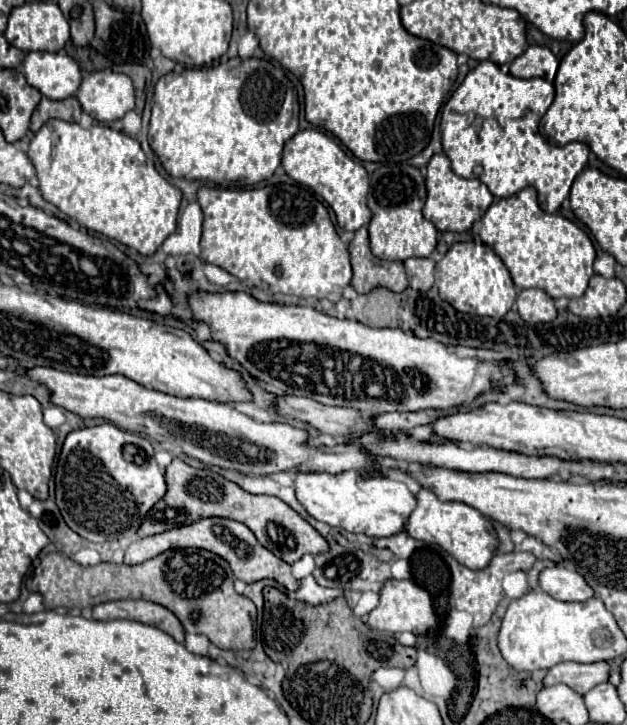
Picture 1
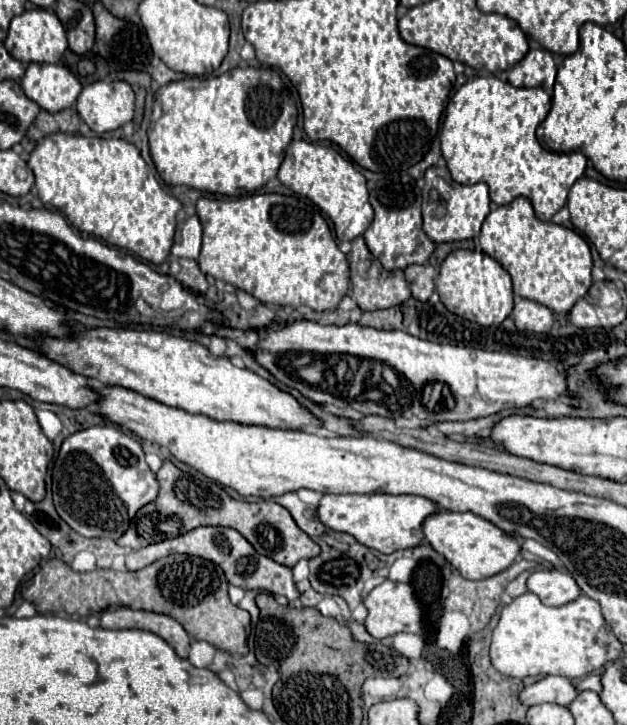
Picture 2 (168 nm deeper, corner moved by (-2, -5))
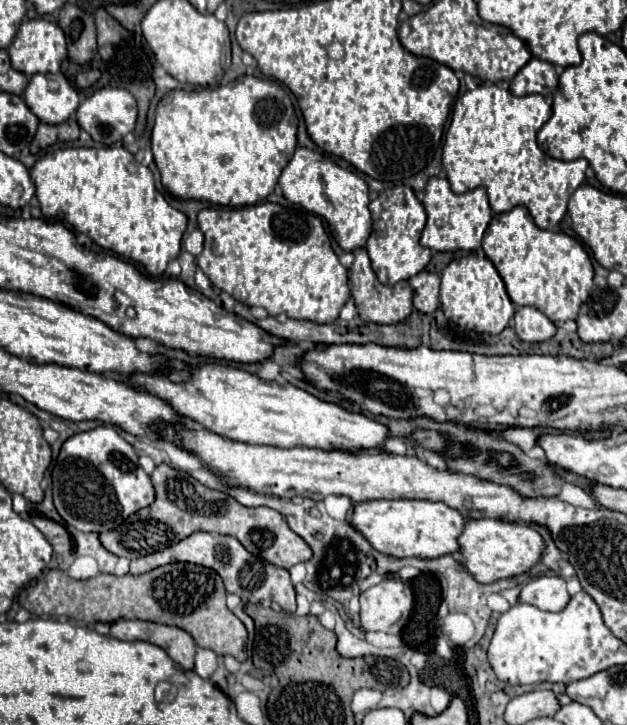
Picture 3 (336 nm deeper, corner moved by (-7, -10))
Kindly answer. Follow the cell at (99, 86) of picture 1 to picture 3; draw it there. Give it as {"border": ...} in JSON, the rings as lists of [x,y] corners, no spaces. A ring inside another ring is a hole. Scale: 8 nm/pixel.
{"border":[[[102,88],[78,106],[78,124],[100,144],[116,144],[136,124],[136,100],[124,88]]]}

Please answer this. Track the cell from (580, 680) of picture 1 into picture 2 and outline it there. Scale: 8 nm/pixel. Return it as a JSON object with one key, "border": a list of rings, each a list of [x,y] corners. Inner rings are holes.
{"border":[[[543,677],[541,681],[527,685],[521,693],[519,693],[519,701],[527,707],[533,705],[541,705],[541,703],[557,703],[557,705],[567,705],[571,703],[571,699],[575,699],[579,693],[577,689],[571,685],[571,681],[567,677]]]}

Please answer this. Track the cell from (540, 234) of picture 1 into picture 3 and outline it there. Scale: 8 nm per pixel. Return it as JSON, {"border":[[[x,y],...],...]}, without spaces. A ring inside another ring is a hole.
{"border":[[[516,206],[508,212],[494,214],[484,234],[482,248],[494,262],[516,306],[534,306],[554,322],[557,331],[577,332],[578,310],[592,292],[594,268],[588,252],[576,238],[538,228],[528,208]]]}

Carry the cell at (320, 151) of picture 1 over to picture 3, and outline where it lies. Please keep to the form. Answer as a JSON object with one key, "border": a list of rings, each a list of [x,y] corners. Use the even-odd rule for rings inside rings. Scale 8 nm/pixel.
{"border":[[[298,146],[292,160],[282,170],[278,184],[282,186],[286,200],[304,206],[306,210],[322,216],[328,222],[328,228],[342,250],[350,252],[362,248],[368,242],[368,236],[372,234],[372,214],[368,210],[368,184],[352,170],[338,166],[324,152]]]}

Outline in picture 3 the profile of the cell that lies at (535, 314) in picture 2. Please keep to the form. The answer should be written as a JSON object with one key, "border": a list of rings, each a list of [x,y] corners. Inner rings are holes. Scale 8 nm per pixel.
{"border":[[[522,306],[514,316],[516,334],[526,342],[544,342],[556,334],[556,326],[534,306]]]}

